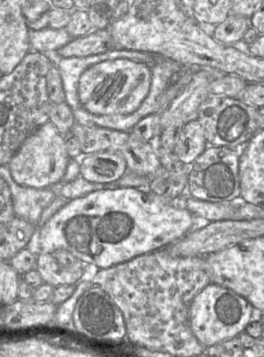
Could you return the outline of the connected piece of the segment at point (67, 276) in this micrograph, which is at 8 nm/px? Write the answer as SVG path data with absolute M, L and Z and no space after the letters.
M41 252L36 258L36 269L43 282L53 287L76 285L82 278L82 267L62 267L49 253Z

